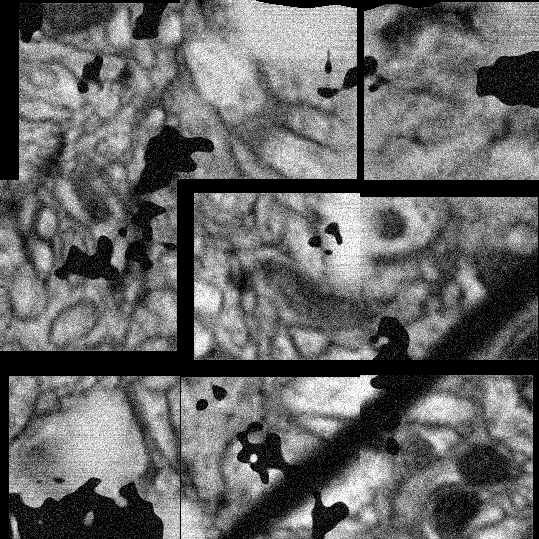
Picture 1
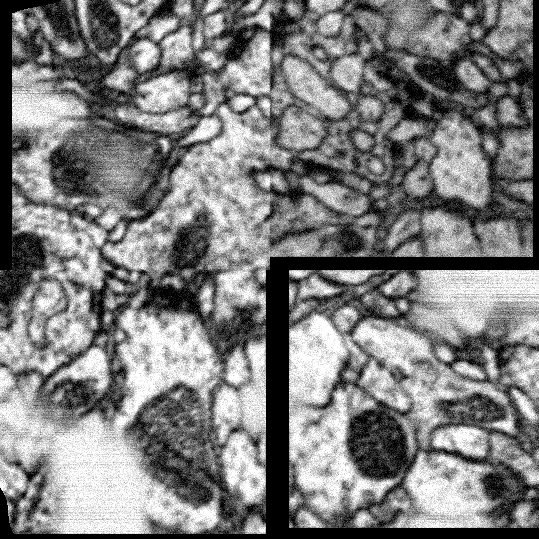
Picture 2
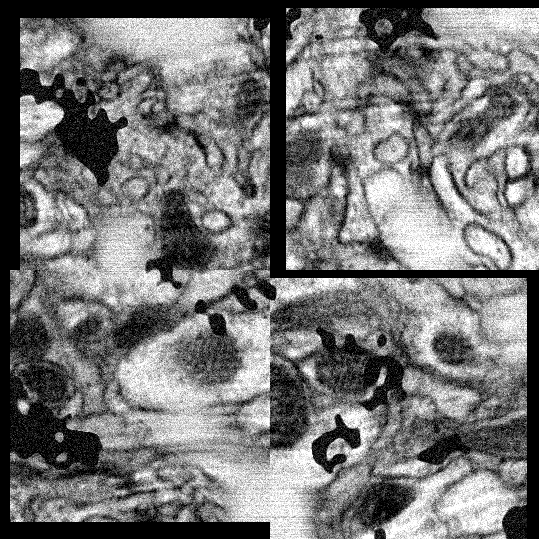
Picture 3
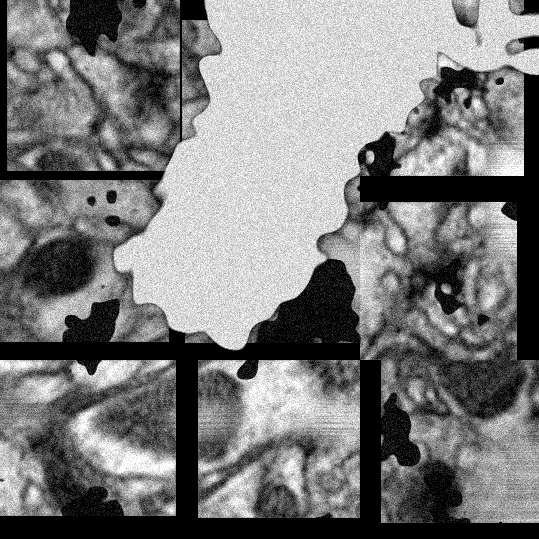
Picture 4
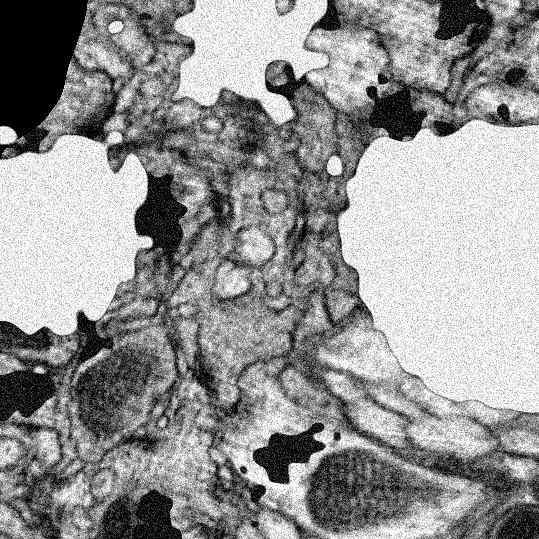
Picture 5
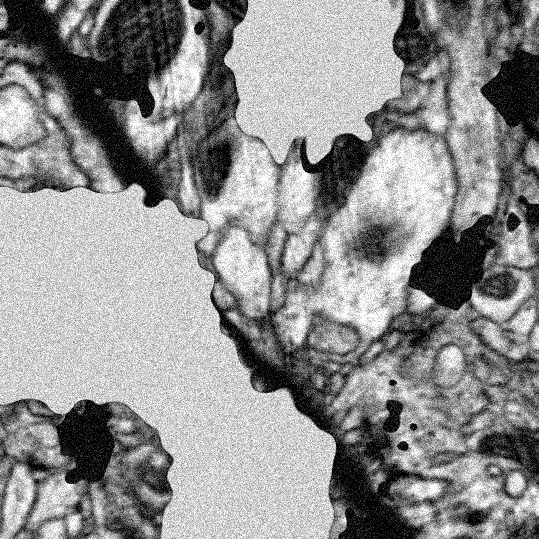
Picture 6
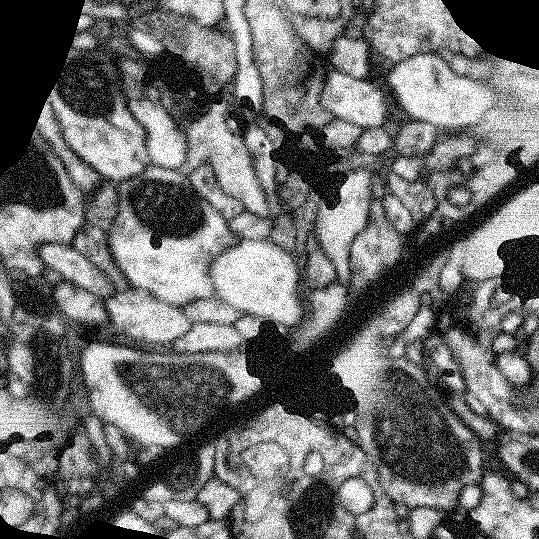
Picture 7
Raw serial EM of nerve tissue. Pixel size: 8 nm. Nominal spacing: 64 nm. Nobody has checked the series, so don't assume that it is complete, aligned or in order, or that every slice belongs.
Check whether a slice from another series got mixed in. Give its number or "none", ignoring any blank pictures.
none

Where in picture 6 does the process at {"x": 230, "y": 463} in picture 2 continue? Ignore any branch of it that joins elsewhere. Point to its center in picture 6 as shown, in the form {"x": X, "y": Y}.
{"x": 294, "y": 205}

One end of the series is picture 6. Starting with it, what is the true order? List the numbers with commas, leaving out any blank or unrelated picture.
6, 3, 1, 5, 7, 4, 2

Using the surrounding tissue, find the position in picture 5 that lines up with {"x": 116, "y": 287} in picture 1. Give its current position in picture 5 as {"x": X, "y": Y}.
{"x": 175, "y": 253}

